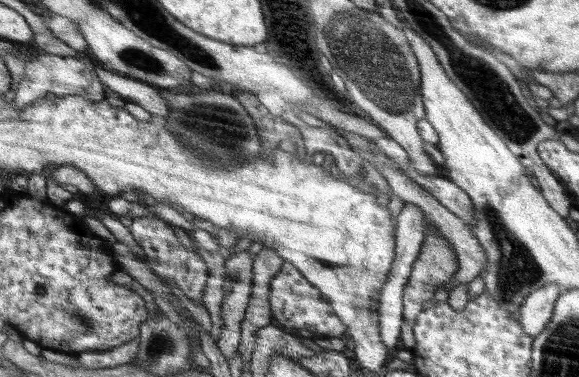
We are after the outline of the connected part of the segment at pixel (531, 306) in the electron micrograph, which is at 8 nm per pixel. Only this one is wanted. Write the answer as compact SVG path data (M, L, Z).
M552 283L536 289L524 300L519 308L518 321L530 337L536 337L544 331L555 312L555 301L559 299L561 293L559 285Z

